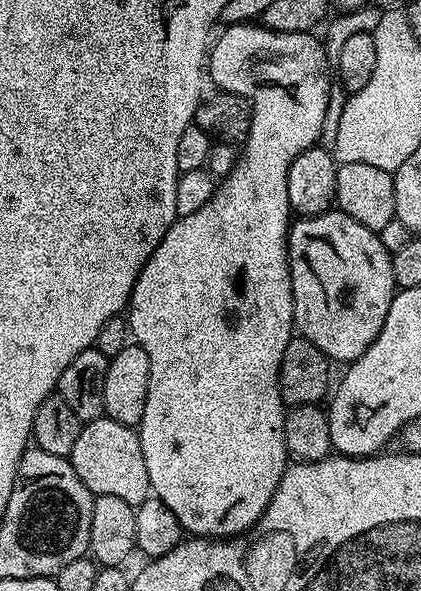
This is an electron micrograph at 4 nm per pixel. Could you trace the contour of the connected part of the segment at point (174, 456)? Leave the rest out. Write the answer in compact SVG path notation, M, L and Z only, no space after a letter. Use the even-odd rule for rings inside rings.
M234 23L223 28L220 36L215 36L210 47L206 63L210 71L210 79L221 87L221 92L229 96L239 97L251 108L251 123L248 136L243 140L234 169L217 186L216 194L198 213L177 218L172 227L162 237L158 249L146 261L136 279L132 290L132 298L126 308L126 318L130 328L131 338L135 346L141 347L150 357L150 389L146 393L146 409L138 424L138 434L142 453L146 457L146 473L150 477L151 494L170 505L174 517L178 517L181 528L189 536L227 540L229 537L240 537L243 531L257 526L264 510L270 505L285 471L290 466L290 456L284 432L284 416L286 404L280 392L280 366L286 353L286 345L294 338L294 305L292 304L292 282L288 268L288 229L290 226L290 208L286 193L286 177L294 157L306 149L317 146L322 133L322 121L326 117L328 92L330 82L330 60L323 42L315 39L315 34L299 31L298 33L282 33L270 31L260 25L245 25Z

